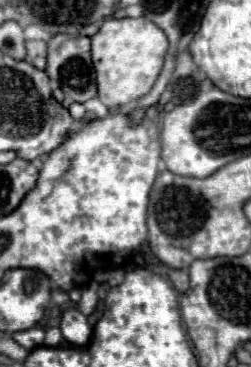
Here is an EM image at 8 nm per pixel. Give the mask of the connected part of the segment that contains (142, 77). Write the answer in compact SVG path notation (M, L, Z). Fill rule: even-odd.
M122 18L104 20L100 30L90 38L92 62L98 82L98 98L110 108L118 110L150 92L154 86L168 50L166 34L148 18Z

